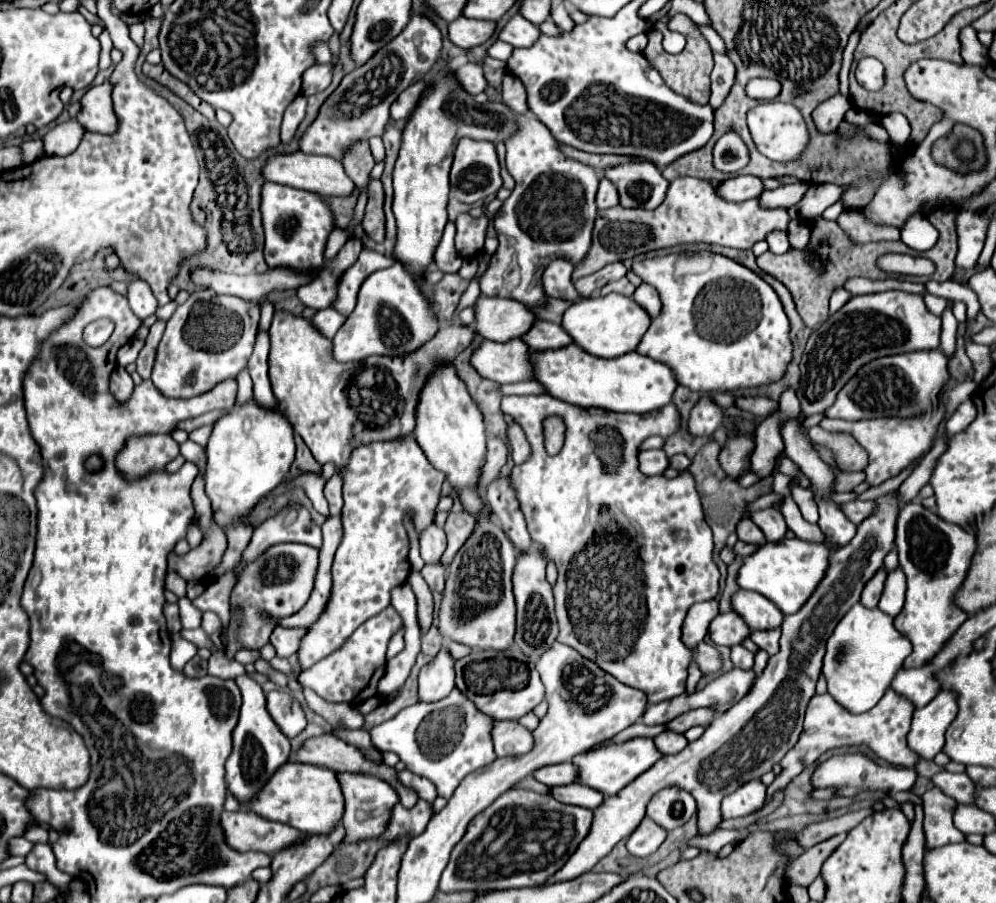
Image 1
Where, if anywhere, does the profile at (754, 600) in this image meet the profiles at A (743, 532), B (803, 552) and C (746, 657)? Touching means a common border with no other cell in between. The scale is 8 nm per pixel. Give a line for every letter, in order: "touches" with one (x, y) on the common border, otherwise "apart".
A: apart
B: touches (765, 598)
C: apart

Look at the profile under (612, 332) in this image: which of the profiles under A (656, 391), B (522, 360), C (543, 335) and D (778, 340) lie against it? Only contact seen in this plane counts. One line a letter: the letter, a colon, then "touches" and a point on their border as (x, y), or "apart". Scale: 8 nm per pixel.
A: touches (601, 356)
B: apart
C: touches (568, 332)
D: touches (644, 334)

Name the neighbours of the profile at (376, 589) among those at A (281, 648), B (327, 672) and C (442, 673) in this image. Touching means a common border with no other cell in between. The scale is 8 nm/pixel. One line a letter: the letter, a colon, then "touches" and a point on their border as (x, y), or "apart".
A: touches (301, 641)
B: touches (348, 638)
C: apart

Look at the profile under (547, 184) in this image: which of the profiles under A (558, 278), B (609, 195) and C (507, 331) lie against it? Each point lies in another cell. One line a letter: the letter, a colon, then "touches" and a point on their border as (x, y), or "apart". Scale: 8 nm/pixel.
A: touches (548, 264)
B: touches (596, 194)
C: touches (508, 298)

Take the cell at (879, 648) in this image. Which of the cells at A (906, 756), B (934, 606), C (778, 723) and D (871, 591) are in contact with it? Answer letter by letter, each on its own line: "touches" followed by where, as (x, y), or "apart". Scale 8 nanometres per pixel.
A: touches (854, 712)
B: touches (906, 637)
C: touches (830, 634)
D: touches (867, 606)

